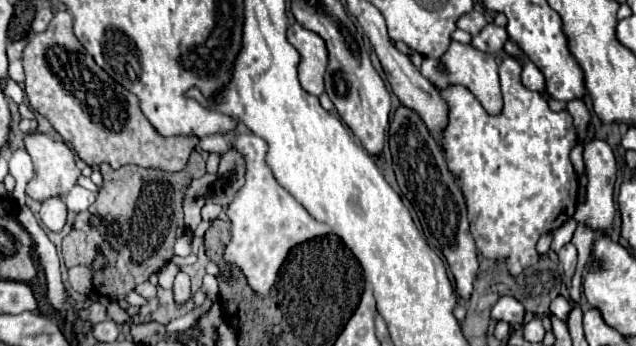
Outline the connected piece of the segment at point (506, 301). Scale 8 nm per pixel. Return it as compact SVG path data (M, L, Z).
M501 297L493 309L491 309L491 317L495 321L507 321L509 325L521 325L523 317L525 317L525 309L523 305L515 299L515 297Z

